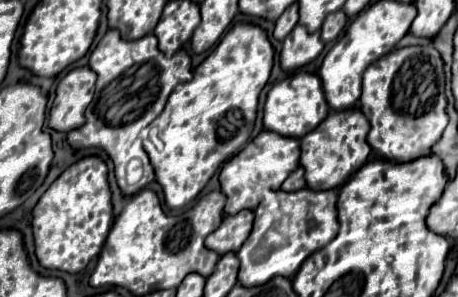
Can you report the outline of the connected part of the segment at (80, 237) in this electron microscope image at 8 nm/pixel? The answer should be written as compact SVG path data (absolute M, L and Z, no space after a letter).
M86 156L66 168L34 206L32 230L36 240L36 258L44 268L76 274L100 254L114 220L106 174L108 170L102 158Z

